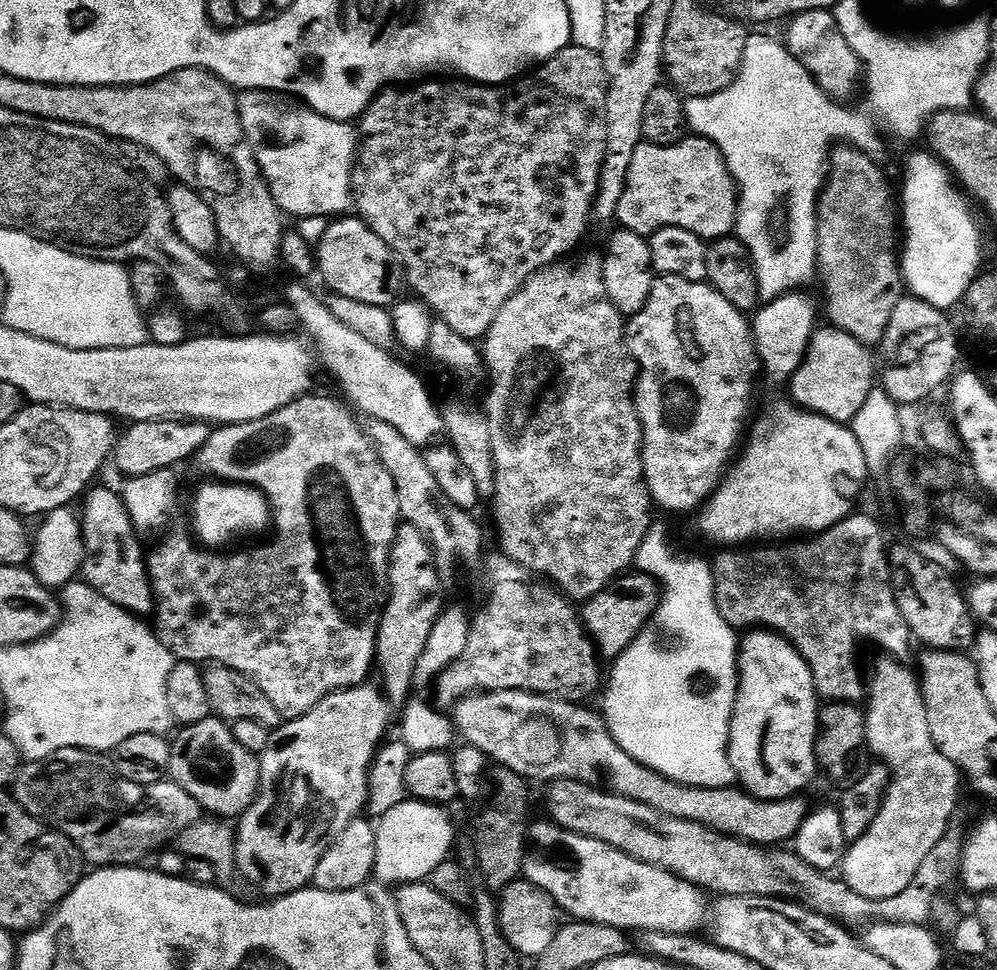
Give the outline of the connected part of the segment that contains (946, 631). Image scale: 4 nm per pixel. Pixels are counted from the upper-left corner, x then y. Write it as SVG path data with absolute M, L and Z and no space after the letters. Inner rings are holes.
M908 544L891 545L888 548L888 564L892 568L892 589L898 602L898 610L902 610L902 618L906 622L908 631L917 641L924 643L923 647L937 652L963 653L975 645L978 635L978 624L963 591L956 589L954 581L948 577L948 572L940 564L935 564L928 556L923 556L916 548Z

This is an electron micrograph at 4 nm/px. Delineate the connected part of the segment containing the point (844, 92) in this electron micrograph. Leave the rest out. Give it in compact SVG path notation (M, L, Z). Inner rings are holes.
M811 9L791 17L786 27L788 27L788 37L786 37L788 52L794 54L796 60L802 62L802 66L806 66L806 70L822 91L839 102L847 101L847 96L855 94L856 83L861 83L862 80L862 65L858 54L854 54L850 42L846 42L842 34L836 21L835 11Z

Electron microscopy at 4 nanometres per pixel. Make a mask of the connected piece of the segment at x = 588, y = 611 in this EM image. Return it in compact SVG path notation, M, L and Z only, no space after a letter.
M629 571L619 577L611 586L599 592L593 600L587 601L582 608L582 623L601 657L617 658L630 646L644 628L649 626L656 607L662 604L662 584L656 581L651 571Z

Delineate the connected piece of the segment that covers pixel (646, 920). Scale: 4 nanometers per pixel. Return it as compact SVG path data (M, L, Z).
M545 824L531 825L522 876L552 896L559 911L564 914L569 912L568 916L573 921L588 921L602 926L621 928L632 934L661 932L690 936L699 933L698 930L703 924L705 927L710 916L710 904L709 901L704 901L706 893L703 888L697 888L696 885L683 880L681 876L667 872L658 864L644 864L606 842L598 842L589 836L579 836L568 832L565 828Z

